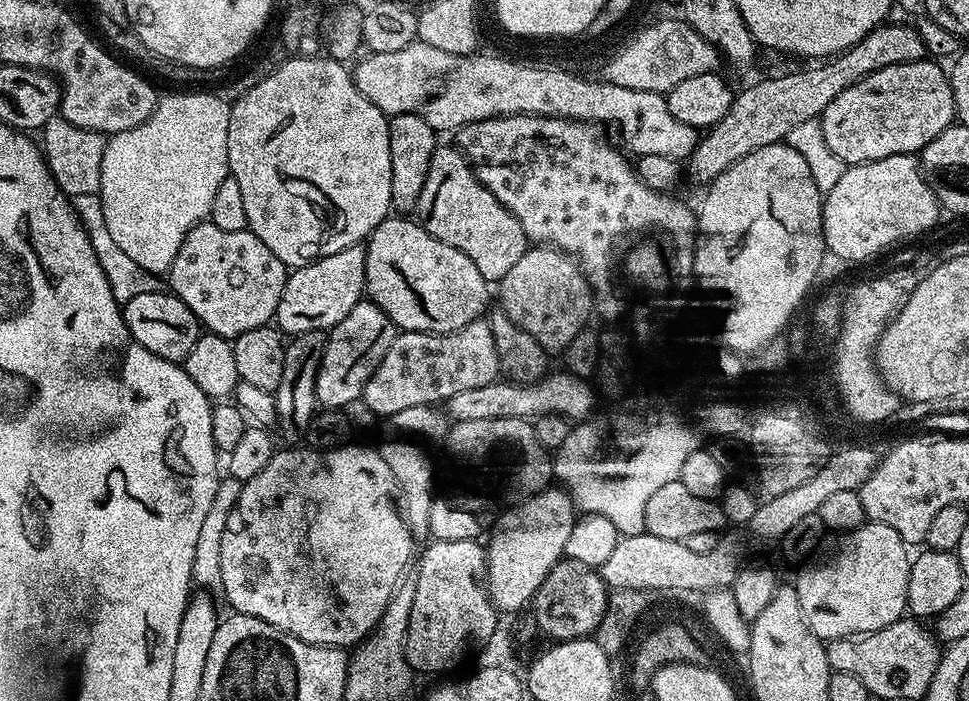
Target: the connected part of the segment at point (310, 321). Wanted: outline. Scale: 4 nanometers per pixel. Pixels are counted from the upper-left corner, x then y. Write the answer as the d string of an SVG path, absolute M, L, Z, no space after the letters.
M363 243L346 246L346 250L338 250L338 254L330 254L326 258L295 269L284 284L282 298L278 302L274 317L275 327L289 337L300 336L303 332L327 333L338 322L342 322L342 318L346 318L346 314L350 314L350 310L354 310L354 306L365 295L365 278L366 247Z

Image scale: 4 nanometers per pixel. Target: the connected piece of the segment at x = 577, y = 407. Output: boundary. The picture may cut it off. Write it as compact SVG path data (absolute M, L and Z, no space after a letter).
M567 370L559 371L549 371L548 375L533 384L514 384L510 380L497 378L486 386L462 390L446 401L447 419L458 424L486 422L494 418L528 420L541 416L562 416L569 422L587 421L593 415L592 407L596 404L596 396L588 385L591 383L585 377L574 376Z

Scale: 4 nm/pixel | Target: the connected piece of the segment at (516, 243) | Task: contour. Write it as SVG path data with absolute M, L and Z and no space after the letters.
M438 146L430 158L430 170L426 174L426 186L422 188L422 194L418 196L418 202L414 209L418 222L427 232L434 234L438 242L446 242L446 246L454 246L454 250L462 250L470 262L474 262L478 274L489 282L499 282L506 278L510 269L518 263L518 258L526 254L530 247L530 242L526 238L526 230L522 230L522 225L498 198L482 184L476 176L476 169L470 163L467 156L460 151L459 147L444 148Z

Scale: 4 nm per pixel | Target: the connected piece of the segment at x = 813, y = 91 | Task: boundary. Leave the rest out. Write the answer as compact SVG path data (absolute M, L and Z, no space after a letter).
M885 22L874 30L870 30L870 34L866 34L866 38L862 38L839 56L831 57L827 62L816 62L813 63L816 64L813 68L800 68L797 72L786 73L785 76L772 76L769 80L760 80L757 84L742 89L741 92L739 89L732 97L732 105L726 118L722 118L722 122L718 122L713 128L707 129L707 132L697 141L696 149L692 151L692 155L686 161L687 175L689 172L701 186L707 185L716 180L718 174L722 174L727 168L734 166L734 162L746 158L746 154L750 154L754 150L762 150L762 146L787 141L790 130L794 130L794 126L799 126L801 122L817 119L824 113L826 106L830 106L830 102L834 102L834 98L838 98L838 94L842 94L842 90L854 86L854 82L858 82L878 70L886 70L886 66L918 62L928 55L927 46L916 26L908 22Z

